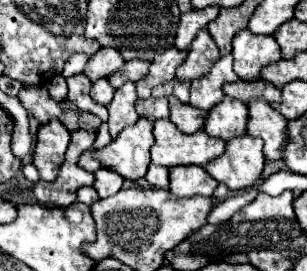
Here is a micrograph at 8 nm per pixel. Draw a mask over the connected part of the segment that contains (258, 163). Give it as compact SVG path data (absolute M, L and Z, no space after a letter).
M250 134L234 136L226 142L226 150L220 158L204 166L210 176L224 182L230 190L244 190L258 182L264 168L262 140Z

